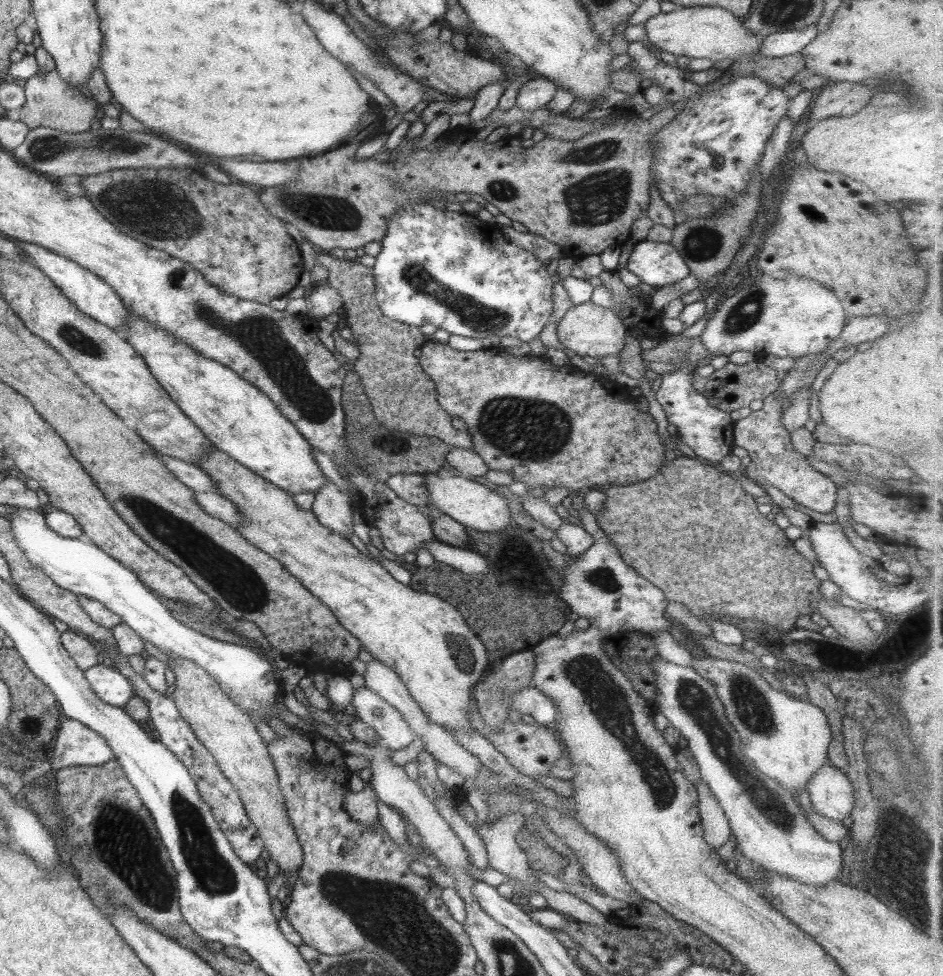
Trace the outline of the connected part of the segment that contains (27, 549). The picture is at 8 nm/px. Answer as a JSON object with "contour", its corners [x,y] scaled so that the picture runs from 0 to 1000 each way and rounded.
{"contour":[[[11,518],[18,524],[10,532],[17,556],[31,576],[42,583],[65,603],[102,615],[123,629],[147,654],[160,658],[172,669],[197,674],[214,684],[244,718],[269,740],[293,734],[291,725],[299,721],[298,709],[290,693],[288,680],[261,663],[215,651],[188,636],[141,585],[118,572],[90,551],[58,547],[47,534],[46,522]]]}

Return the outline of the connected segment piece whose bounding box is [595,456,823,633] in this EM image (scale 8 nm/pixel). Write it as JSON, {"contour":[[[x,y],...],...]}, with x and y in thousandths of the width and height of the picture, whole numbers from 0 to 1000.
{"contour":[[[710,468],[696,484],[695,488],[669,497],[648,498],[642,505],[641,518],[631,530],[635,541],[643,547],[642,551],[646,551],[646,555],[654,561],[661,576],[678,590],[692,597],[704,609],[707,617],[714,616],[718,619],[724,619],[739,633],[747,634],[750,630],[760,630],[773,636],[796,634],[797,636],[813,638],[831,649],[843,642],[843,634],[849,629],[862,629],[863,625],[859,623],[860,616],[873,614],[870,608],[871,595],[862,589],[861,578],[842,563],[841,555],[831,549],[829,541],[826,541],[820,534],[814,533],[811,528],[801,522],[800,510],[788,503],[785,495],[764,480],[743,475],[739,469]]]}

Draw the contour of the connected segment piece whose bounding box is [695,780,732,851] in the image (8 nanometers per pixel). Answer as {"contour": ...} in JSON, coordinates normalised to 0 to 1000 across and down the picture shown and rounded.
{"contour":[[[743,799],[737,805],[740,820],[740,834],[742,836],[744,855],[752,869],[759,872],[773,861],[775,851],[771,837],[766,832],[760,820],[752,811],[750,804]]]}

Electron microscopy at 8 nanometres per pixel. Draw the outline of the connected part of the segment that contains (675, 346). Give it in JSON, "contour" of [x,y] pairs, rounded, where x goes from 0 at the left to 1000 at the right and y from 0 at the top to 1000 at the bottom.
{"contour":[[[719,342],[708,344],[690,358],[679,358],[678,365],[687,371],[716,371],[731,370],[737,371],[743,367],[751,366],[752,363],[742,346],[721,346]]]}

